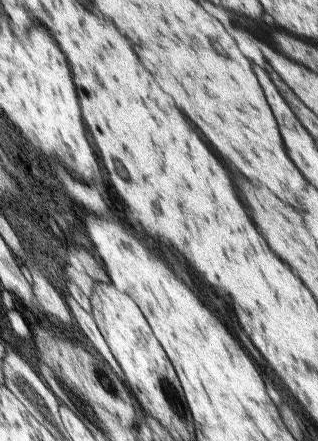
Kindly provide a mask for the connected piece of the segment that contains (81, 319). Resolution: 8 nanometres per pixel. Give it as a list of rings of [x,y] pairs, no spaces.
[[[66,295],[66,301],[68,301],[68,307],[70,307],[70,315],[74,317],[78,329],[80,329],[80,331],[84,333],[84,337],[92,343],[92,347],[100,353],[100,357],[110,365],[110,369],[118,375],[118,379],[124,381],[124,373],[122,373],[120,365],[116,363],[116,359],[112,357],[112,353],[110,353],[110,349],[108,349],[104,337],[100,335],[100,331],[98,331],[98,327],[96,327],[96,323],[94,323],[94,317],[92,317],[90,313],[86,313],[86,311],[84,311],[72,297]]]

